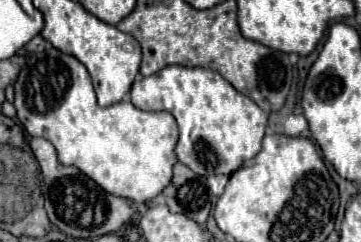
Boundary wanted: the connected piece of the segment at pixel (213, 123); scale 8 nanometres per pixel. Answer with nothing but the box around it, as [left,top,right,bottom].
[131,65,267,175]

